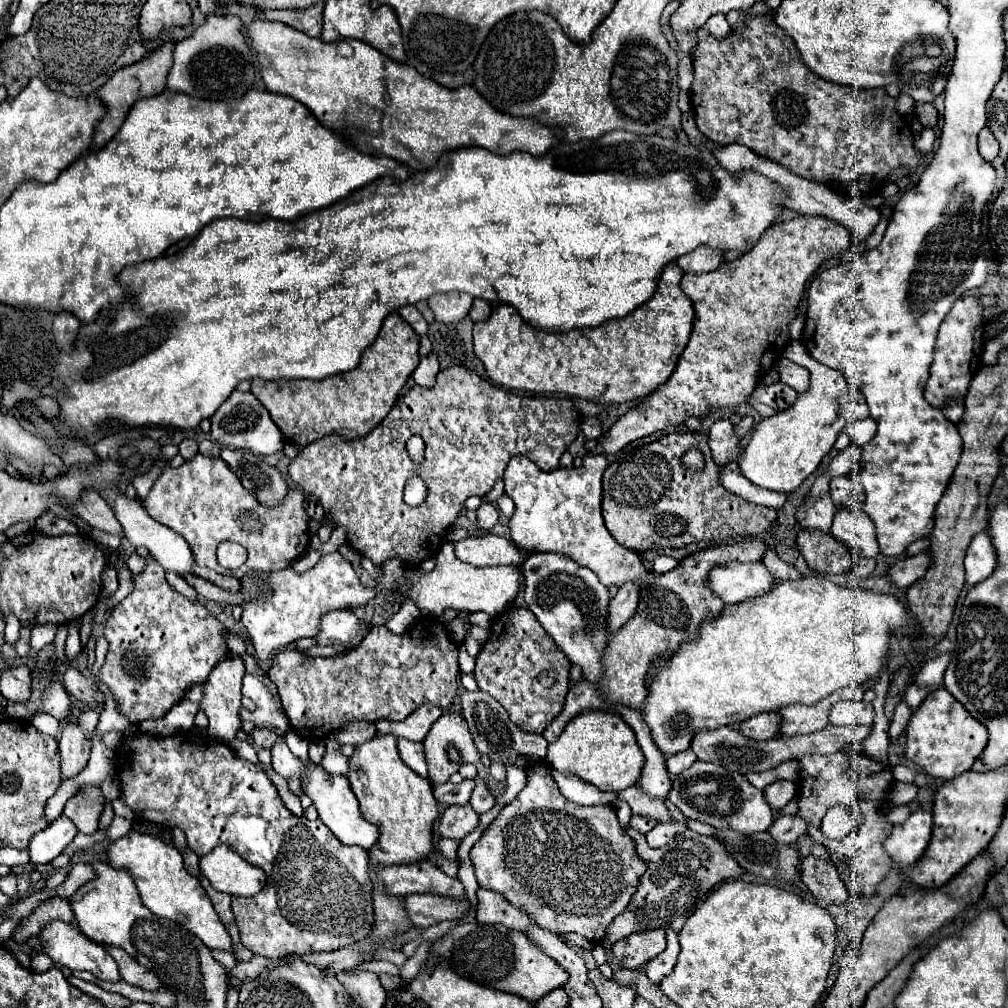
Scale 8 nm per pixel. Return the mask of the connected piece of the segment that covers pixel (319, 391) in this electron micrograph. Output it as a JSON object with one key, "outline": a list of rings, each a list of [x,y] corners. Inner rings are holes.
{"outline":[[[392,313],[384,319],[374,343],[362,353],[360,365],[356,369],[336,377],[326,377],[322,381],[254,379],[252,393],[268,409],[272,421],[292,445],[306,447],[314,439],[330,433],[342,435],[346,439],[356,439],[366,435],[386,417],[418,361],[418,335],[398,313]]]}

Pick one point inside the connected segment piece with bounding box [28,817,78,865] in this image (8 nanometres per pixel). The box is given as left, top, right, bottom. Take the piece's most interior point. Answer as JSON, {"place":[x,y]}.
{"place":[45,846]}

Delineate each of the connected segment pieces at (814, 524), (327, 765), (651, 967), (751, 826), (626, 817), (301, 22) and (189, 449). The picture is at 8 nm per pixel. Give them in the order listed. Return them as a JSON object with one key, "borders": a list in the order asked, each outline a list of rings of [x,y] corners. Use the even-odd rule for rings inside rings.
{"borders":[[[[824,495],[816,501],[808,501],[808,503],[800,505],[796,519],[804,529],[818,529],[818,531],[830,533],[834,513],[836,513],[836,507],[834,507],[830,495]]],[[[328,739],[326,743],[326,753],[324,753],[324,759],[320,761],[320,767],[330,773],[330,775],[346,775],[348,771],[348,757],[344,757],[340,751],[338,751],[338,743],[336,739]]],[[[666,929],[666,949],[652,961],[646,963],[644,971],[648,975],[648,979],[652,983],[660,983],[662,977],[670,975],[674,965],[676,965],[676,959],[678,959],[678,953],[680,953],[680,945],[678,945],[678,933],[674,929]]],[[[696,761],[690,769],[682,771],[672,781],[670,801],[682,811],[688,819],[698,819],[716,829],[730,827],[744,835],[768,831],[772,825],[772,811],[764,799],[764,793],[748,783],[748,779],[736,771],[726,771],[714,763]]],[[[616,801],[616,815],[618,815],[618,821],[620,821],[620,827],[624,829],[624,827],[628,827],[628,821],[630,821],[630,817],[632,817],[632,811],[630,811],[630,807],[626,805],[626,801]]],[[[322,3],[310,7],[310,9],[304,9],[304,11],[264,11],[264,17],[268,21],[282,21],[310,37],[320,37],[322,35]]],[[[184,439],[184,441],[178,445],[178,449],[180,449],[180,455],[182,455],[184,459],[192,459],[192,457],[198,453],[198,443],[192,441],[192,439]]]]}

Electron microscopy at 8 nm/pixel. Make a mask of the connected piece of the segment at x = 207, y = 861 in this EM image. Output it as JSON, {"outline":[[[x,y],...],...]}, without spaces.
{"outline":[[[218,845],[214,851],[200,857],[200,871],[214,889],[234,897],[254,897],[266,885],[264,871],[246,863],[226,845]]]}

